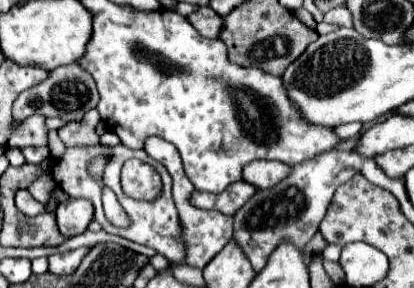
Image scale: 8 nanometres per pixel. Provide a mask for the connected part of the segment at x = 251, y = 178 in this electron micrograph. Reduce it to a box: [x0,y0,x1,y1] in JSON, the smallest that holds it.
[244,161,292,189]

